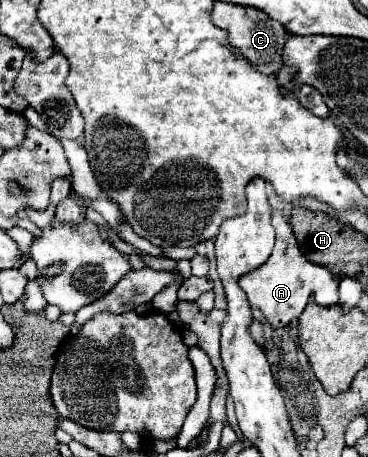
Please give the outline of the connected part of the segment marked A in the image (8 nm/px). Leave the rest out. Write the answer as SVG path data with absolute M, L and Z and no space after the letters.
M273 209L273 225L277 229L277 243L273 247L271 257L257 271L249 271L247 275L243 275L239 283L253 309L259 309L273 327L285 327L303 313L303 309L307 307L307 299L311 295L315 295L315 301L323 307L337 305L339 303L337 287L341 279L333 275L329 269L319 267L305 259L291 231L289 221L277 209Z

